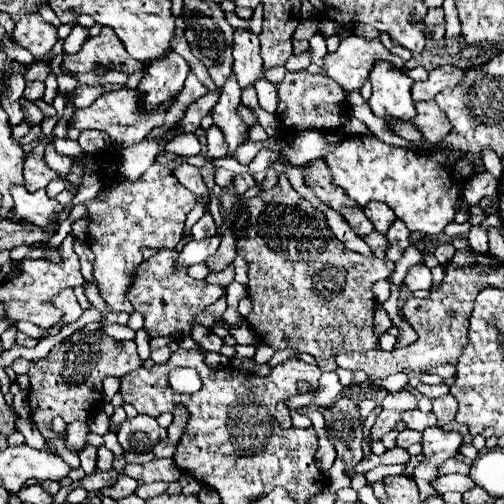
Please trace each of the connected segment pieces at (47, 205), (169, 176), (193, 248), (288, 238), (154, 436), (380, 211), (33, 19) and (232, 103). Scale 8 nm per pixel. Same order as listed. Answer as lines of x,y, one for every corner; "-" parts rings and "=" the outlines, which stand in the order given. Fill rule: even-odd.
12,186
12,198
14,198
14,216
20,220
26,220
30,224
36,224
44,230
58,232
60,228
60,212
64,206
58,200
50,200
46,190
28,192
22,186
=
152,164
138,182
128,182
120,178
114,186
106,190
106,202
98,204
96,200
86,202
92,216
88,244
96,254
94,262
94,280
100,288
100,294
110,312
132,314
134,308
126,298
136,268
142,262
142,248
176,248
188,212
196,206
196,196
178,182
174,172
166,166
=
214,236
214,238
208,238
208,240
192,240
188,242
182,252
178,254
178,260
176,260
176,266
192,266
192,264
198,264
198,262
206,262
210,256
216,254
218,250
218,244
220,244
220,238
=
284,172
278,174
274,188
260,192
246,202
234,204
232,234
236,238
238,254
248,262
248,298
252,300
252,312
246,318
248,326
258,338
262,338
274,350
292,348
306,352
316,358
322,372
336,370
336,354
340,352
366,352
376,348
378,338
374,336
374,292
372,284
388,278
394,272
394,262
388,258
368,258
346,250
346,246
330,230
326,216
316,210
310,202
302,200
300,194
290,186
-
240,212
248,212
248,224
244,230
236,228
=
144,414
124,420
118,432
118,440
122,448
134,454
150,452
164,438
166,438
166,430
160,428
152,416
144,416
=
370,202
370,206
366,206
364,214
366,214
368,220
374,224
374,230
380,232
380,234
384,234
384,236
386,236
388,228
390,228
390,226
394,224
394,220
396,220
394,212
392,212
384,202
=
28,14
28,16
18,16
12,20
16,22
16,30
12,34
14,42
26,48
38,62
44,62
58,42
56,38
56,28
52,24
46,24
40,14
=
230,74
226,86
222,86
220,100
212,110
214,126
222,130
230,156
236,152
238,146
248,142
248,124
236,112
240,106
240,92
242,90
238,90
238,82
234,82
234,76

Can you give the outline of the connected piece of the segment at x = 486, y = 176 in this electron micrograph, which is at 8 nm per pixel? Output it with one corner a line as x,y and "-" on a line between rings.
482,172
478,176
472,176
472,180
466,182
464,198
472,206
472,204
478,204
484,196
492,196
496,192
498,192
498,178
492,176
490,172

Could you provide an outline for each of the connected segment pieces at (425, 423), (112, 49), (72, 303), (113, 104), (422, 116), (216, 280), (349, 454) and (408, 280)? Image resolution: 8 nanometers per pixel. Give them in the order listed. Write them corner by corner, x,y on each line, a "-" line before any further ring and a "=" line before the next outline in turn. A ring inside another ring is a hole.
408,410
408,412
402,412
402,422
406,424
406,428
410,430
416,430
416,432
424,432
426,428
430,426
436,426
436,416
434,412
420,412
420,410
=
103,27
96,38
88,38
80,52
66,54
62,62
62,66
70,72
90,72
98,68
98,64
126,74
134,74
144,68
144,64
134,62
126,54
120,38
107,27
=
66,288
62,290
62,294
58,294
58,298
54,298
54,306
62,308
66,312
62,324
68,324
68,322
76,322
78,320
78,312
80,312
80,306
78,306
78,300
72,292
72,288
=
120,88
116,92
108,92
104,96
100,96
98,100
94,100
88,108
78,108
74,112
74,116
70,118
68,126
82,130
102,130
112,138
112,144
118,148
128,148
138,144
140,140
144,140
148,136
148,132
156,126
162,124
166,112
170,106
166,106
166,110
162,110
162,114
150,114
150,118
138,118
138,114
134,114
134,106
138,102
138,90
126,90
=
434,100
430,102
416,102
416,118
414,118
414,126
424,134
424,138
430,144
440,142
446,134
452,132
452,126
446,118
446,114
438,108
438,104
=
228,266
228,268
222,270
222,272
212,272
212,274
208,274
208,278
206,278
206,282
210,282
210,284
220,284
220,286
228,286
232,280
234,280
234,266
=
346,396
338,398
334,404
326,408
320,408
320,412
326,420
330,442
338,452
336,462
328,470
330,492
338,492
340,488
350,486
348,472
352,472
352,468
364,458
362,452
364,420
360,418
358,404
=
412,266
404,278
404,284
414,290
428,290
432,286
432,272
426,266

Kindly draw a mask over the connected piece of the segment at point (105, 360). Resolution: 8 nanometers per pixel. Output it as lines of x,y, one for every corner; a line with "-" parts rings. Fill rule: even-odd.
104,332
74,334
70,340
60,342
44,360
36,360
30,368
30,418
46,440
60,438
52,430
52,420
60,416
66,424
74,420
86,422
102,402
102,380
106,376
124,376
140,368
142,362
136,352
136,342
116,342

